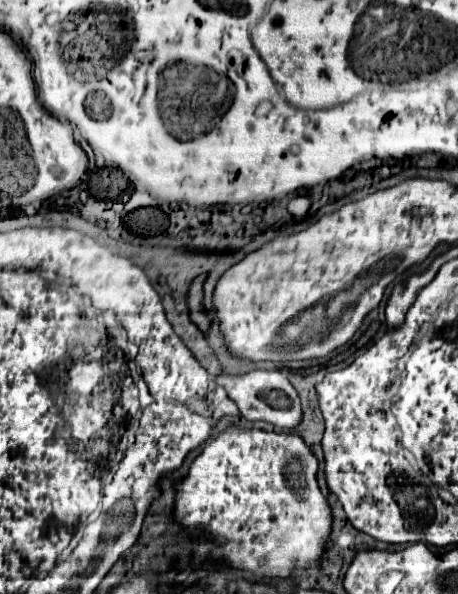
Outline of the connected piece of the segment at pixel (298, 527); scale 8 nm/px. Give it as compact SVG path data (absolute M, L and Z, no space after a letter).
M232 426L216 440L208 440L204 452L190 466L188 478L178 482L176 500L176 518L188 528L198 528L198 532L212 532L218 542L214 548L208 548L206 544L198 546L194 550L196 556L226 558L232 566L252 570L254 578L300 578L302 572L294 572L294 568L318 566L318 558L328 540L332 516L326 498L316 484L316 468L318 460L296 434Z

